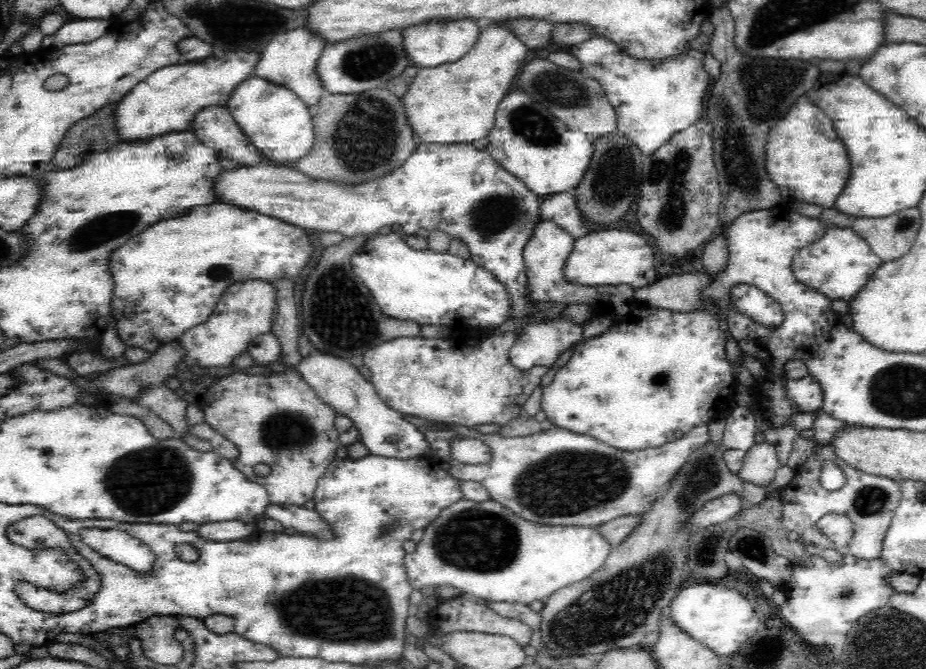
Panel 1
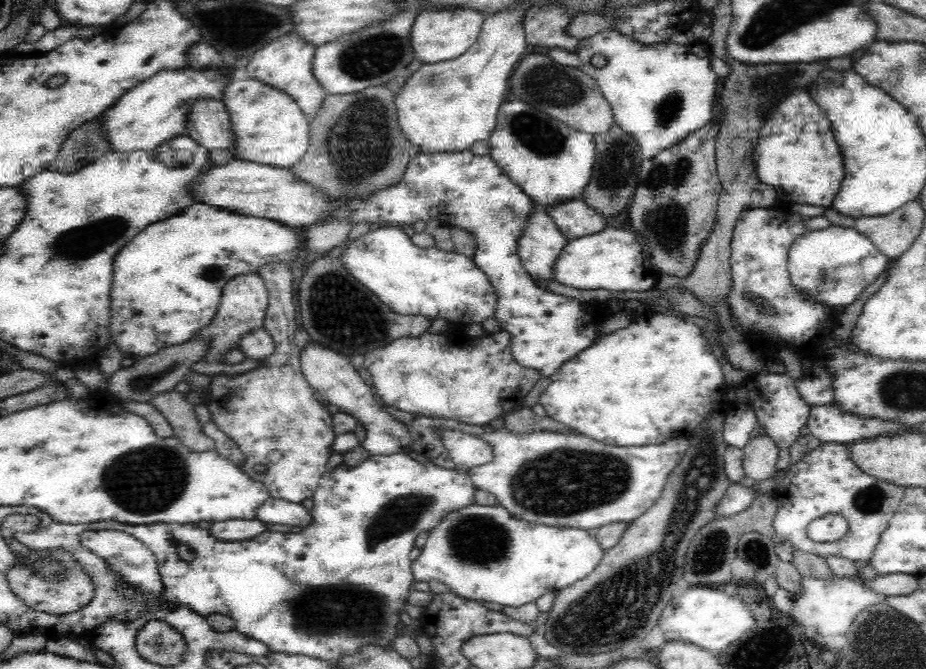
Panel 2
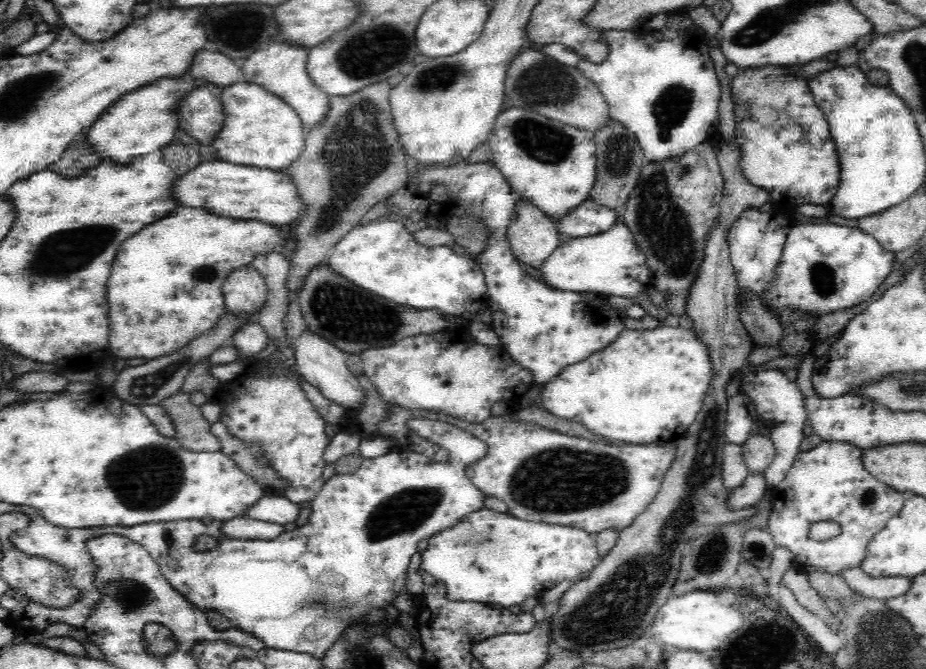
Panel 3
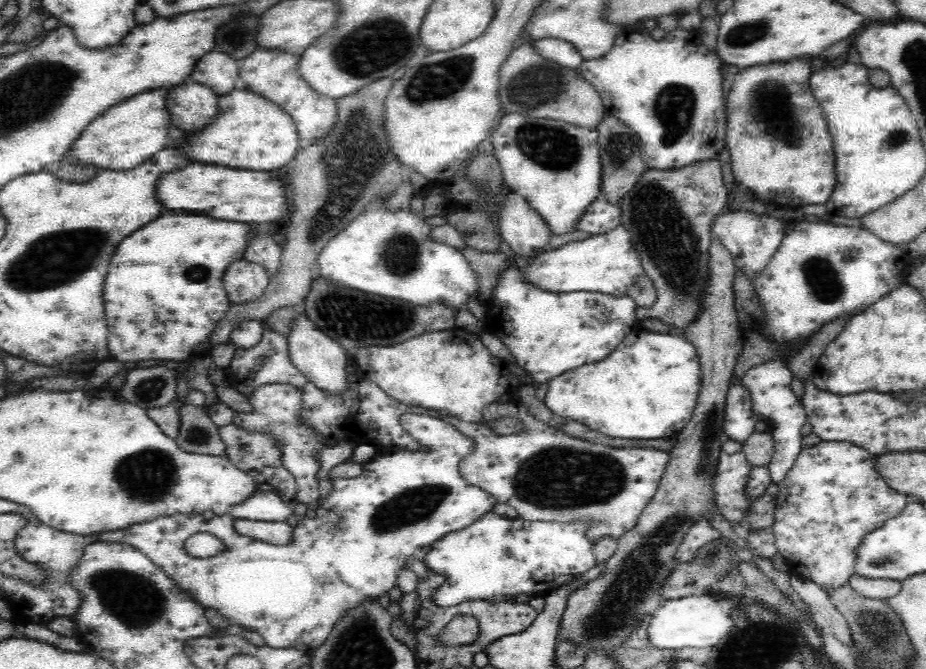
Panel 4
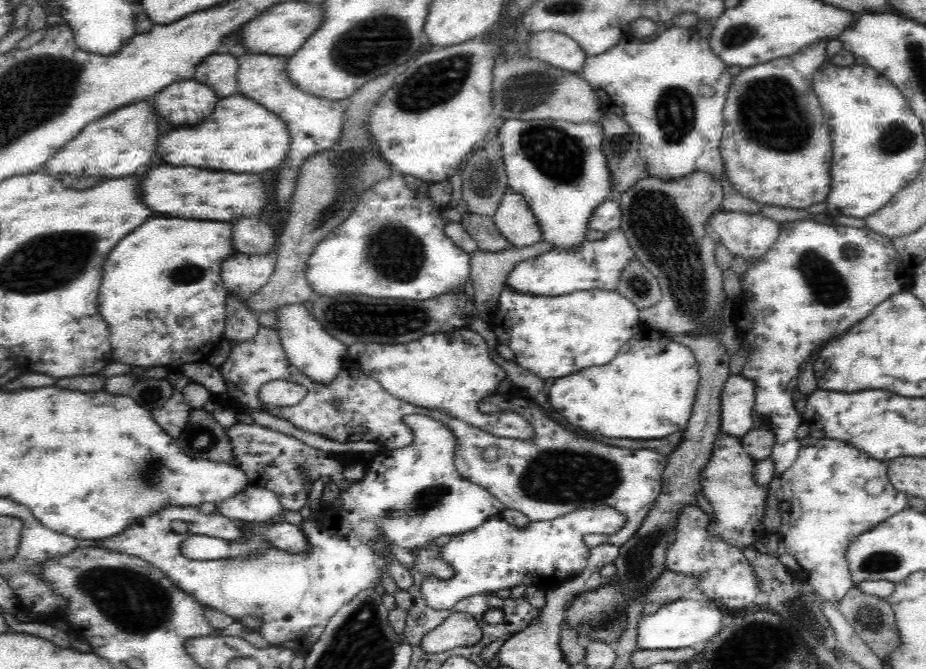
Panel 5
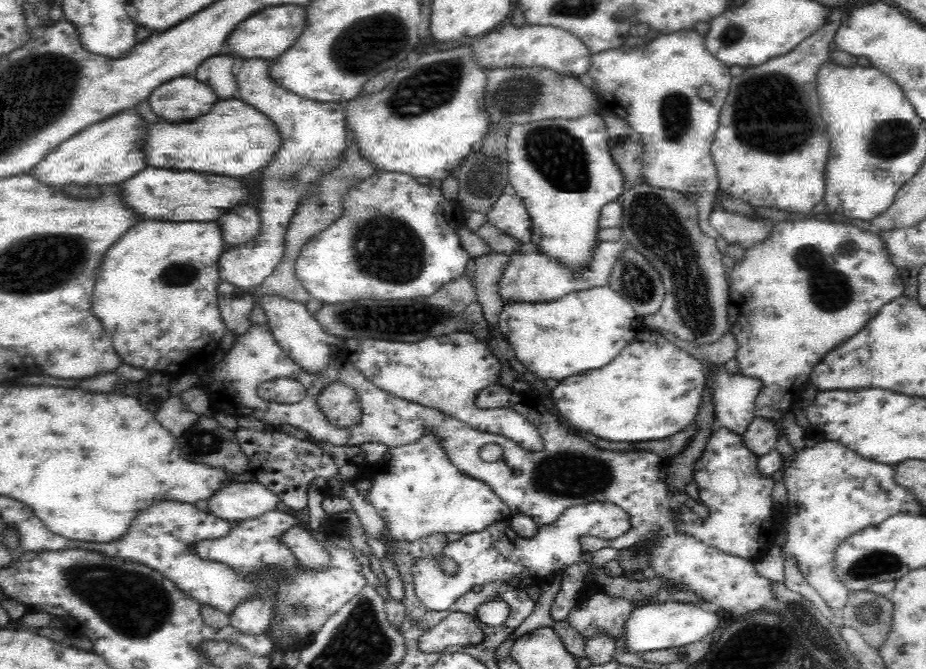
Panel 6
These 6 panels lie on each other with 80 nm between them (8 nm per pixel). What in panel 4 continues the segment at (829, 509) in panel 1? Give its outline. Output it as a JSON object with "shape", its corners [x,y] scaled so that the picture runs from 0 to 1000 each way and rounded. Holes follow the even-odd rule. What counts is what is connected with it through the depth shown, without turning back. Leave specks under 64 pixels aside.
{"shape":[[[887,659],[884,664],[877,667],[877,670],[867,670],[853,706],[849,707],[849,714],[843,717],[840,723],[841,738],[838,744],[838,759],[836,762],[836,783],[834,792],[836,800],[836,810],[840,825],[849,836],[853,861],[862,861],[869,867],[880,870],[884,877],[889,877],[890,883],[896,883],[901,879],[909,877],[917,870],[920,858],[923,858],[923,836],[928,813],[934,806],[936,798],[944,795],[944,791],[950,789],[959,776],[970,771],[977,762],[983,746],[978,740],[968,735],[961,725],[957,723],[956,717],[948,710],[945,701],[945,685],[932,670],[923,667],[915,659]]]}

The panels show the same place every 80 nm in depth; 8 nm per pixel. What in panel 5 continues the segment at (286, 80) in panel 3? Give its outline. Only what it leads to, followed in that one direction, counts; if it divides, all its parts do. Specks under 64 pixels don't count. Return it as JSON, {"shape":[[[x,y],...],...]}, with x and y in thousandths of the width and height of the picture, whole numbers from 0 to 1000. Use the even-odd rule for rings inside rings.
{"shape":[[[268,81],[268,84],[260,84],[256,88],[258,94],[256,105],[257,138],[301,173],[308,182],[314,203],[309,242],[315,251],[307,251],[307,266],[298,272],[298,314],[302,314],[302,320],[294,323],[296,341],[302,338],[298,329],[302,329],[307,323],[305,317],[309,314],[309,308],[315,296],[317,275],[320,275],[322,265],[322,248],[333,233],[348,226],[348,221],[361,220],[365,203],[367,203],[367,194],[369,194],[369,182],[371,182],[369,178],[371,161],[367,152],[332,141],[324,136],[313,121],[313,115],[308,108],[311,88],[312,85],[309,84],[294,84],[292,81]]]}

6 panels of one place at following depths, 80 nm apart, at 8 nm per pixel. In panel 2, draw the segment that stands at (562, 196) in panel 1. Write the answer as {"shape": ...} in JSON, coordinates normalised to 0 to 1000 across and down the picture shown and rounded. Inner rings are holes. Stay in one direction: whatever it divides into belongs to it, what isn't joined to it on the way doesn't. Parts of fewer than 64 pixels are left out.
{"shape":[[[626,296],[613,297],[609,303],[602,303],[600,308],[592,308],[589,315],[616,360],[656,341],[654,324],[646,321]]]}

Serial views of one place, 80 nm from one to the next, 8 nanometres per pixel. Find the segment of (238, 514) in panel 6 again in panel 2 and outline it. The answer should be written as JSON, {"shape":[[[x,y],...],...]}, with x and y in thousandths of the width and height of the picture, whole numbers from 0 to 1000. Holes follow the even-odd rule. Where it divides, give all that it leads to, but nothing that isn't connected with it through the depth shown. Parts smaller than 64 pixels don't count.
{"shape":[[[292,743],[281,756],[275,770],[284,782],[309,783],[309,786],[322,786],[326,791],[334,788],[337,782],[336,764],[326,753]]]}

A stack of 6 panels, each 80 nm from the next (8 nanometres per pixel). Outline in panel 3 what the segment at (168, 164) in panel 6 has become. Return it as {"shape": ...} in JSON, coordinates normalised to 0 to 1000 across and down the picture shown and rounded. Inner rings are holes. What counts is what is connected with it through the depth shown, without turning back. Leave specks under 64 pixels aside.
{"shape":[[[259,120],[257,124],[237,135],[235,143],[240,154],[241,170],[243,170],[239,196],[231,209],[231,221],[233,221],[238,239],[260,245],[260,248],[309,254],[324,233],[329,220],[327,185],[316,161],[306,152],[301,143],[292,141],[281,127],[268,124],[265,120]]]}

